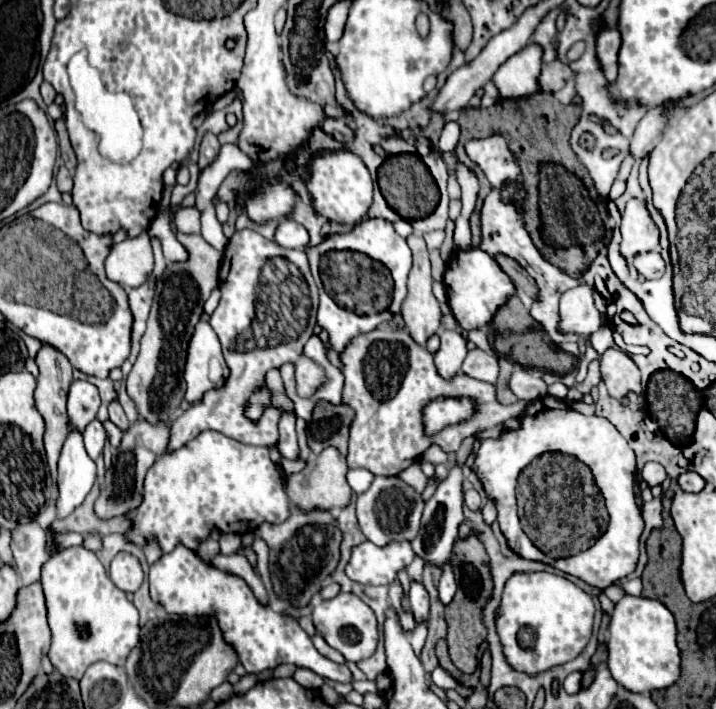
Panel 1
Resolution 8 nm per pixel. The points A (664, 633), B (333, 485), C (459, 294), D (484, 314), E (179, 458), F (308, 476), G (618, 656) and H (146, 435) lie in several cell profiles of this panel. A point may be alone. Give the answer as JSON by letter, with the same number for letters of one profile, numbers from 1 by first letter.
{"A":1,"B":2,"C":3,"D":3,"E":4,"F":2,"G":1,"H":5}

